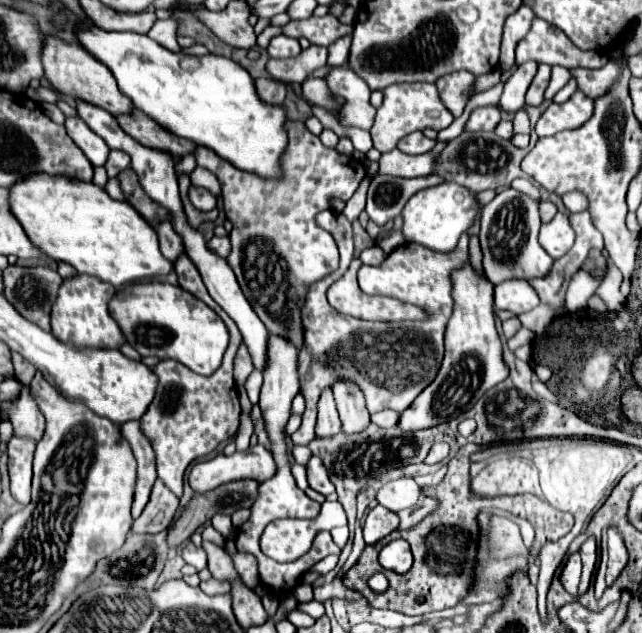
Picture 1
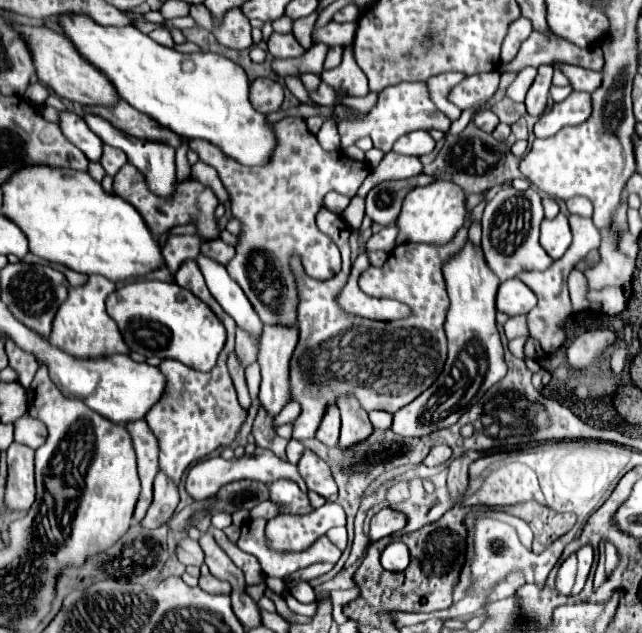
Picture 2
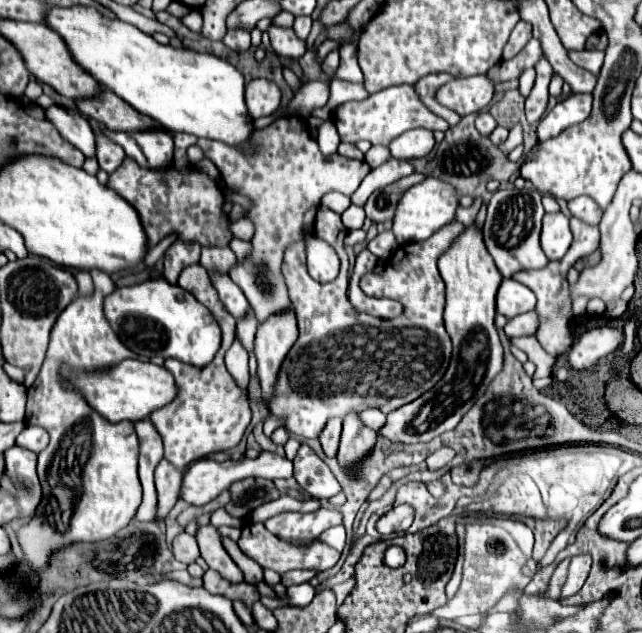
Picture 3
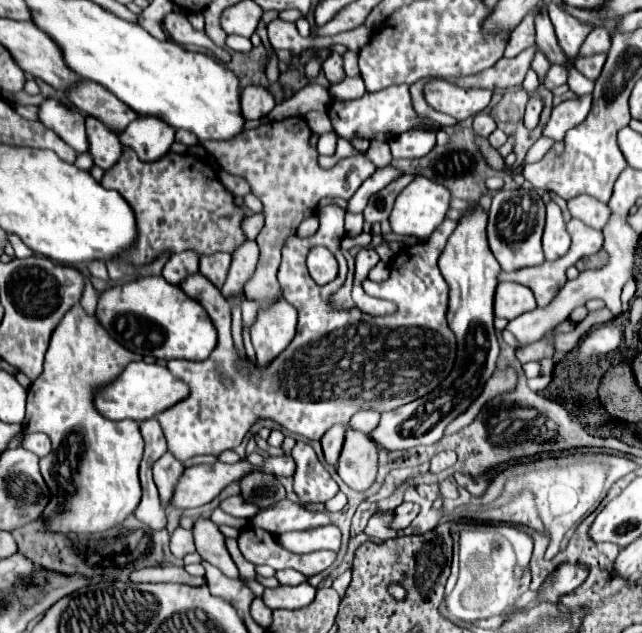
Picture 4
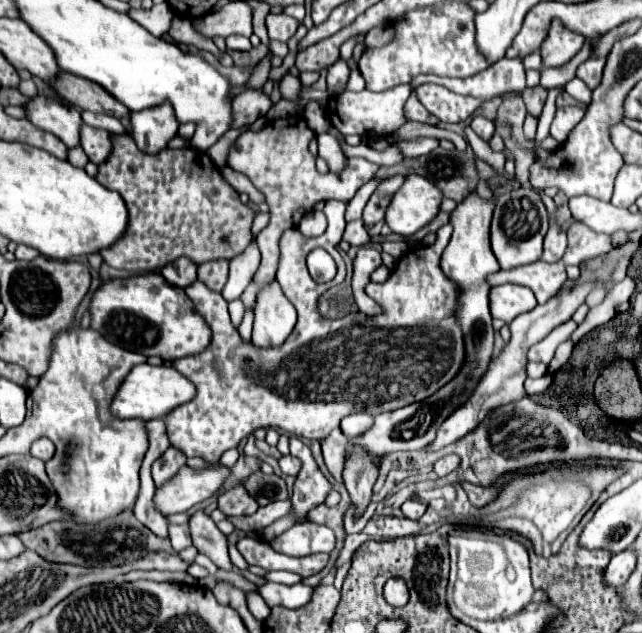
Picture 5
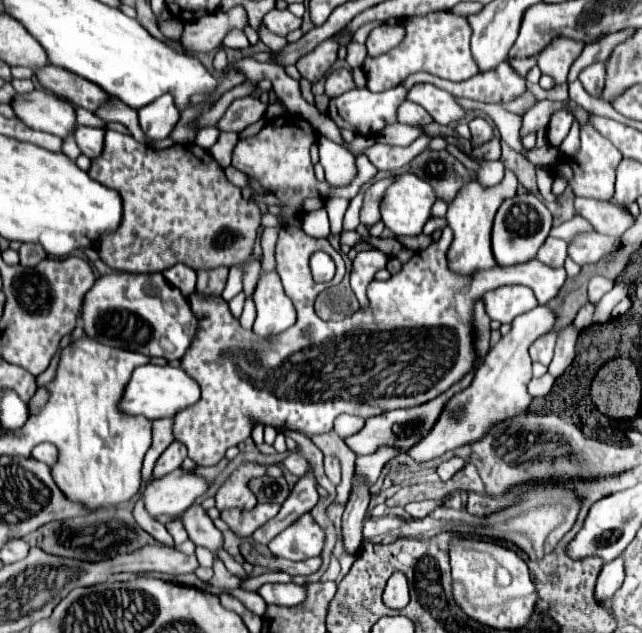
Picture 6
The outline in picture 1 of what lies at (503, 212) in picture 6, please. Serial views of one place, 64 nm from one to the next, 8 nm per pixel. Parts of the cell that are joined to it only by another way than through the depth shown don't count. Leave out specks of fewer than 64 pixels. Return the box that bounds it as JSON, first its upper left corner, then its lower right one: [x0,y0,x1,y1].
[480,188,552,284]

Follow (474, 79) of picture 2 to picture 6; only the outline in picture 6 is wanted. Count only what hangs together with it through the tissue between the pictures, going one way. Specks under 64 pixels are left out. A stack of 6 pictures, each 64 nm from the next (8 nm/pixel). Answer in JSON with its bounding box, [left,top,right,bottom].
[408,84,466,124]

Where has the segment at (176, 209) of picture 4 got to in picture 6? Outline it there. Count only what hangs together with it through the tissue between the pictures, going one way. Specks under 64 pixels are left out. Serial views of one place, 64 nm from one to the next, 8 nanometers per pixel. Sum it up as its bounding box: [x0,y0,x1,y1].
[88,130,260,272]

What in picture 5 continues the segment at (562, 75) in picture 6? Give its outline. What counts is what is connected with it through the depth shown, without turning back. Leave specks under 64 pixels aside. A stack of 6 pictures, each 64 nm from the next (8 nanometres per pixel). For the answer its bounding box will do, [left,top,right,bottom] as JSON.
[540,20,586,68]

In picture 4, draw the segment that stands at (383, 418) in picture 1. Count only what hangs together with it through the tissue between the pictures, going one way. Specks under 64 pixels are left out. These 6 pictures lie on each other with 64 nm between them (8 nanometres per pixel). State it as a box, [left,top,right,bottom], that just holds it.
[348,410,380,432]

